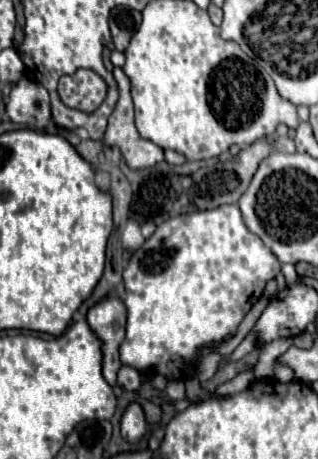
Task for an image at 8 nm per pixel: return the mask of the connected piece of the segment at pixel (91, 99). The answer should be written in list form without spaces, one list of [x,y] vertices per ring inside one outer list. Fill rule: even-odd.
[[[81,68],[71,76],[61,76],[57,92],[65,106],[83,112],[95,112],[107,96],[107,84],[93,70]]]

